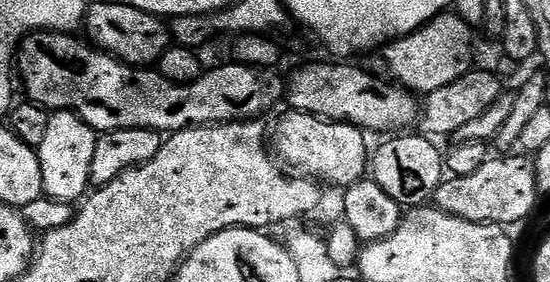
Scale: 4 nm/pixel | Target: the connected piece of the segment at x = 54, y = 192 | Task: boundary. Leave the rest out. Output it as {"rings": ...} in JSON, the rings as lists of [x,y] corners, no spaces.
{"rings":[[[55,111],[47,118],[45,139],[37,147],[41,163],[43,192],[48,197],[68,203],[79,203],[88,196],[91,185],[93,151],[97,147],[97,134],[70,111]]]}

